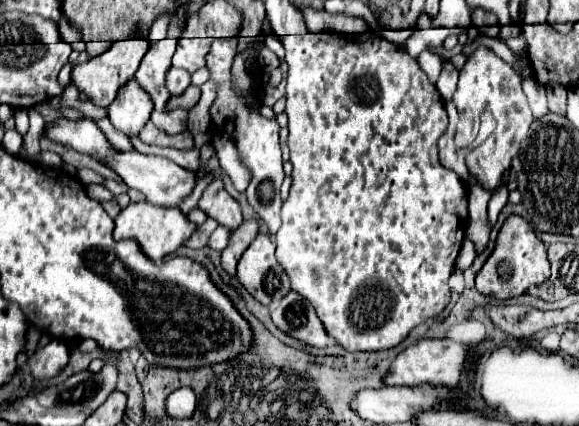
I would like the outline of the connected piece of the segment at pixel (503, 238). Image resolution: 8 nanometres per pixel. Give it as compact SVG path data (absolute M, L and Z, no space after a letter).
M510 215L496 237L494 251L490 253L490 257L476 275L476 289L482 295L494 299L510 299L526 293L530 285L542 285L548 279L550 279L550 261L546 257L544 243L534 235L532 225L524 217Z

